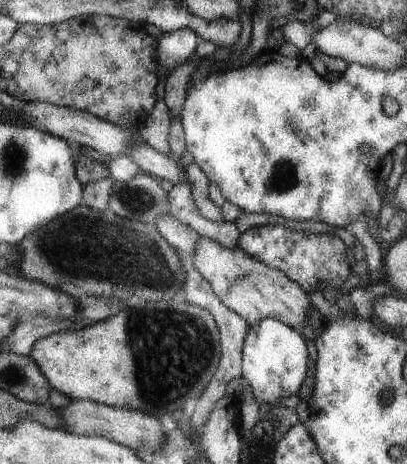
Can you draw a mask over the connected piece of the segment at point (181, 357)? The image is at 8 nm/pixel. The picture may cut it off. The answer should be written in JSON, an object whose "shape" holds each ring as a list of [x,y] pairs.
{"shape":[[[155,301],[155,303],[145,303],[143,307],[123,309],[121,313],[108,317],[107,321],[103,320],[80,330],[67,330],[45,336],[43,339],[37,340],[28,353],[30,358],[39,366],[41,373],[47,378],[51,387],[70,397],[71,400],[89,400],[114,408],[129,408],[158,418],[165,415],[165,411],[167,411],[167,414],[171,414],[175,409],[183,410],[187,403],[197,401],[203,395],[205,387],[215,375],[221,354],[220,331],[213,314],[208,309],[185,301],[182,304],[175,303],[175,301]]]}

